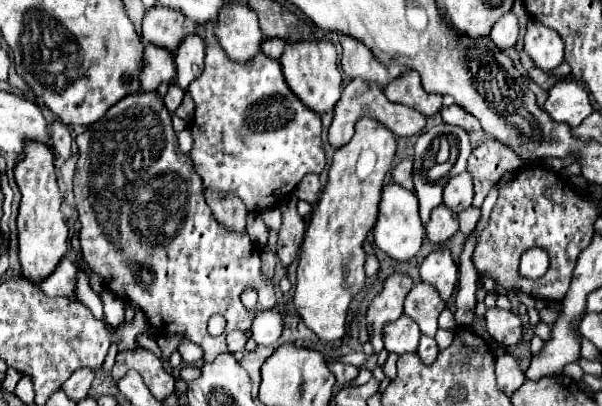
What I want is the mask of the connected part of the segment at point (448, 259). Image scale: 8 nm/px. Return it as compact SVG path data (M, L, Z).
M444 247L440 251L432 251L420 265L420 277L424 283L430 283L438 289L444 301L450 299L458 285L458 265L454 263L450 251Z

